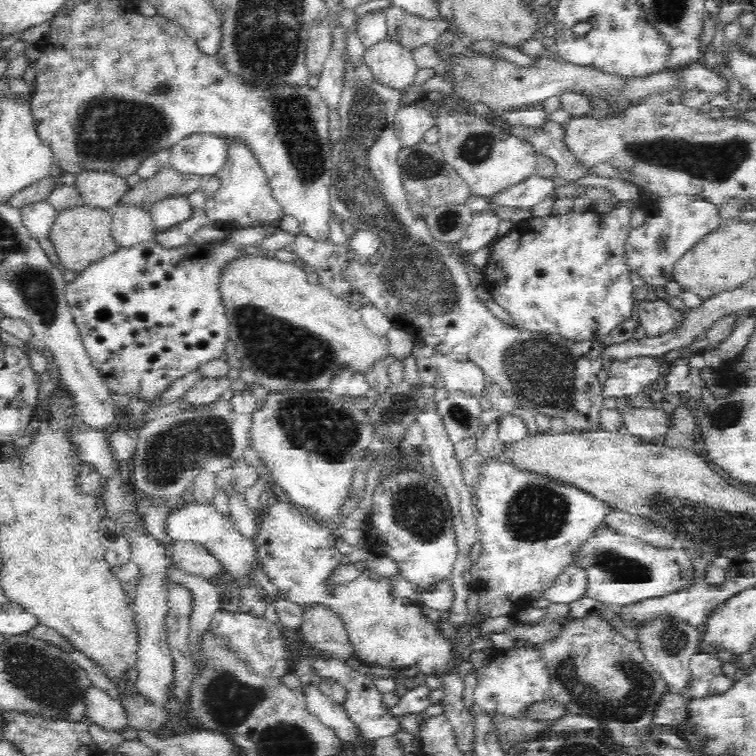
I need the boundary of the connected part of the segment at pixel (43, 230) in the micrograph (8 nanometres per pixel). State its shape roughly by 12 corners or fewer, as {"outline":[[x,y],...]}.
{"outline":[[49,200],[20,210],[36,241],[48,238],[59,214]]}

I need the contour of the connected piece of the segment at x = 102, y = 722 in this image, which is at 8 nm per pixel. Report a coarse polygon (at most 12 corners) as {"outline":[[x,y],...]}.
{"outline":[[94,688],[88,692],[90,725],[122,735],[128,714],[120,701]]}

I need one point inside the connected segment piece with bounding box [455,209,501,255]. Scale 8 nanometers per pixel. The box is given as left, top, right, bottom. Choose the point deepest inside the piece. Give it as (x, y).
(482, 230)

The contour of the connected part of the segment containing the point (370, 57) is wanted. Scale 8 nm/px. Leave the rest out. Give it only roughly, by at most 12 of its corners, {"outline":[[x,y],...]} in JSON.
{"outline":[[387,38],[363,60],[374,82],[403,92],[418,69]]}

